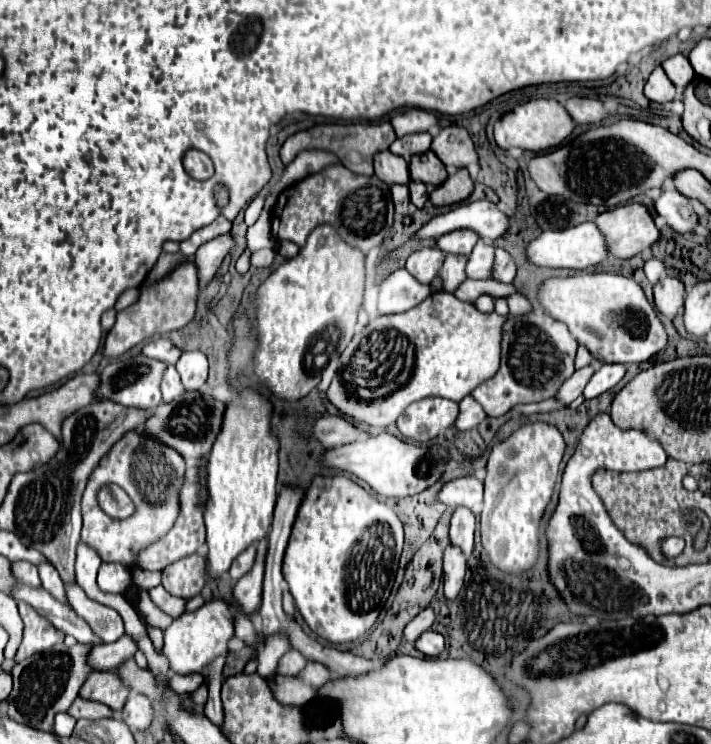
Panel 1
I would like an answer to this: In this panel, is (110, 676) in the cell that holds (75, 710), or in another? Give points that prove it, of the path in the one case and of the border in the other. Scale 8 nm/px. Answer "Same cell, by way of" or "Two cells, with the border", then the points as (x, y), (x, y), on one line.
Two cells, with the border (79, 696), (85, 697), (86, 699), (99, 701), (100, 703), (103, 703), (104, 705), (110, 707), (110, 709), (113, 709), (113, 712), (115, 714)

